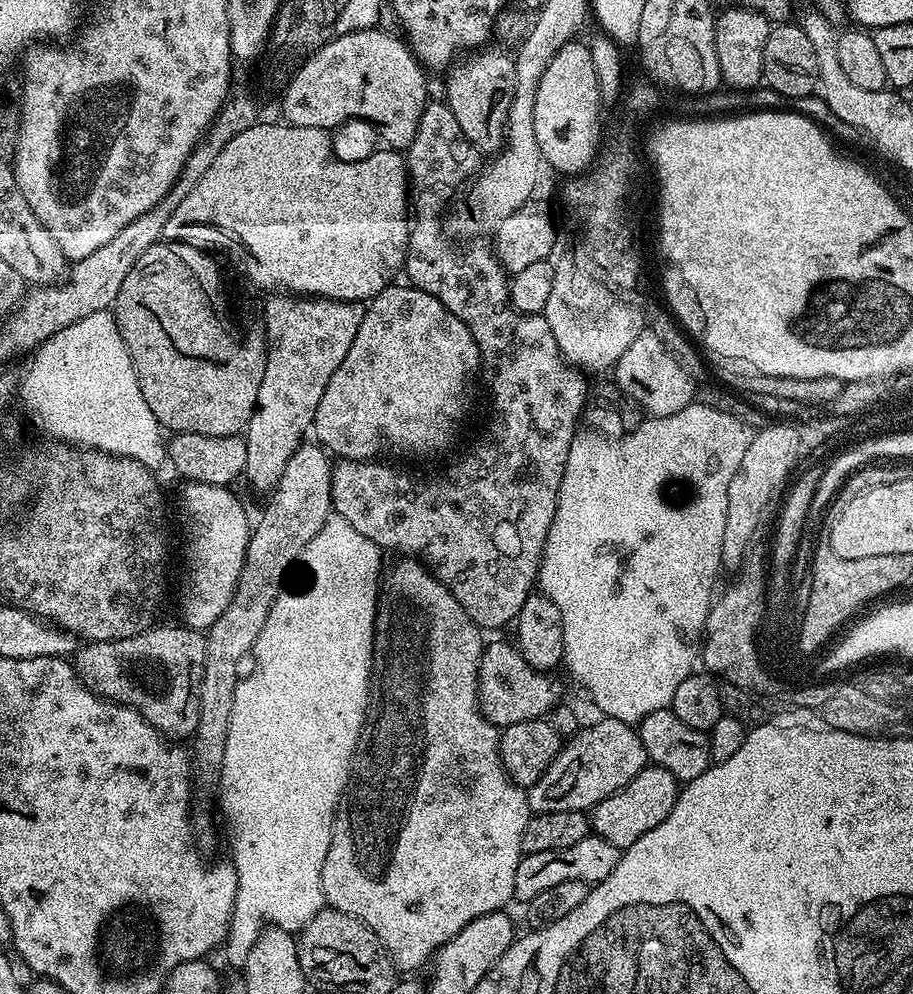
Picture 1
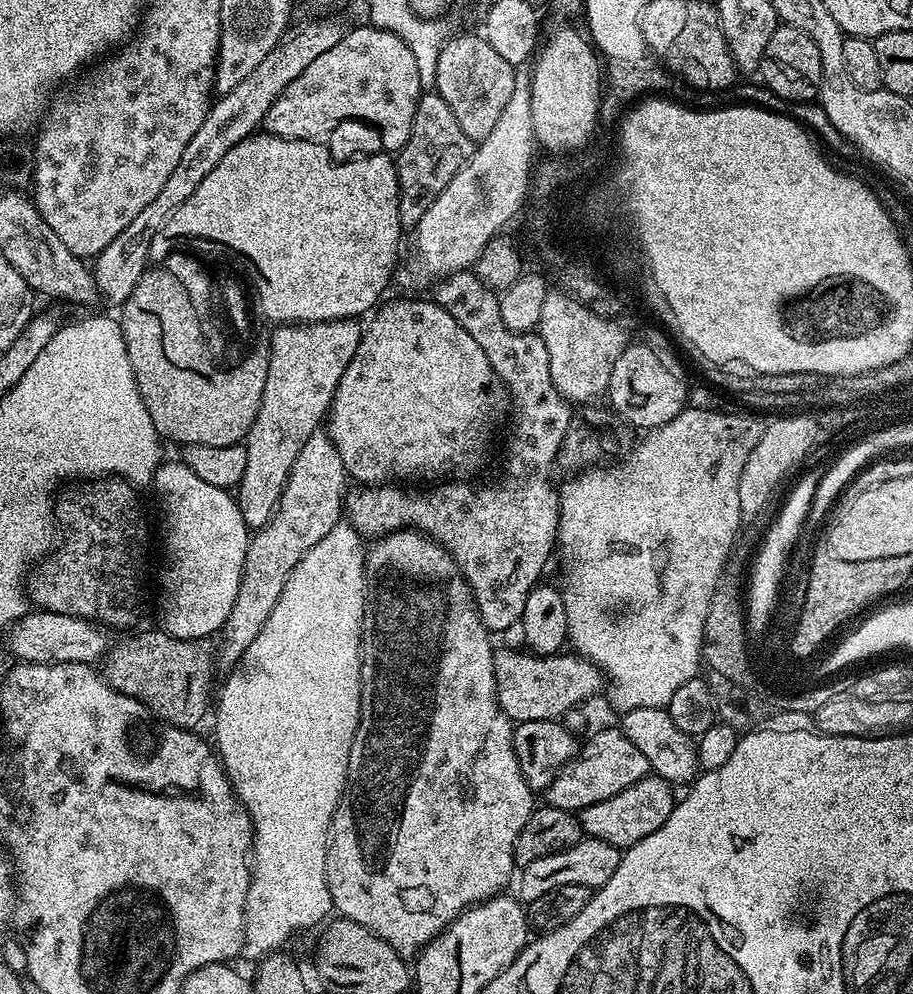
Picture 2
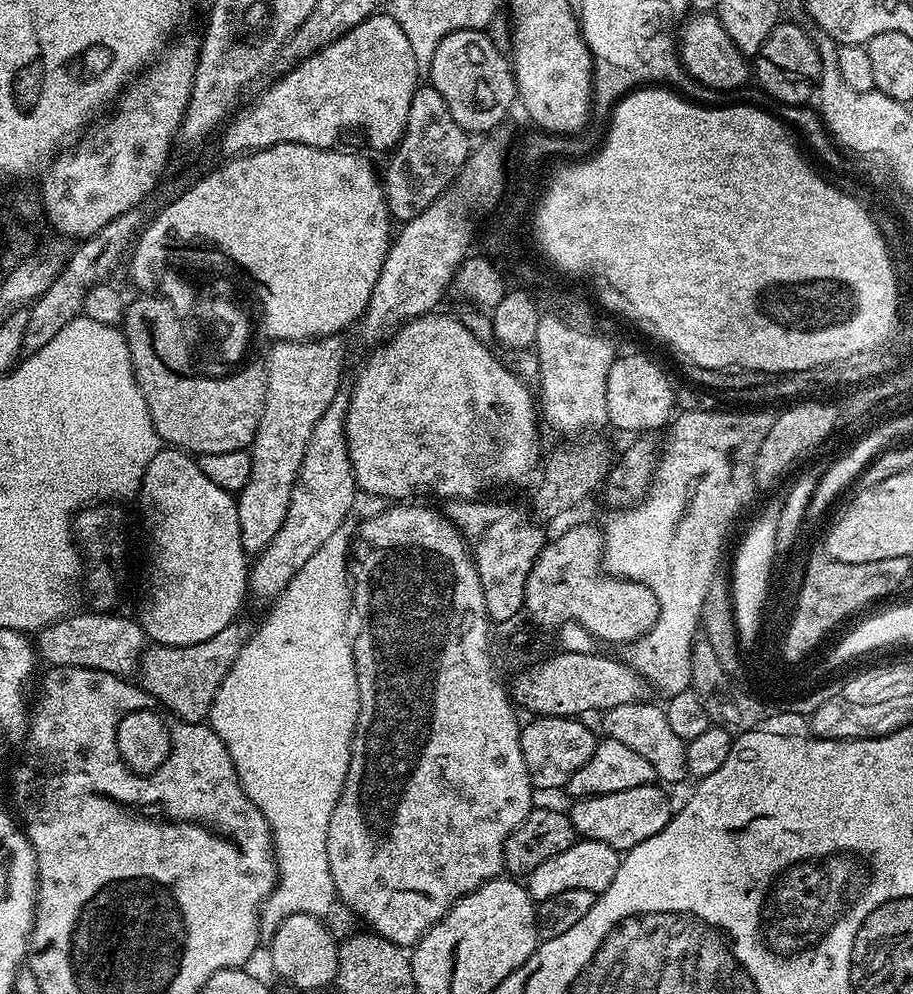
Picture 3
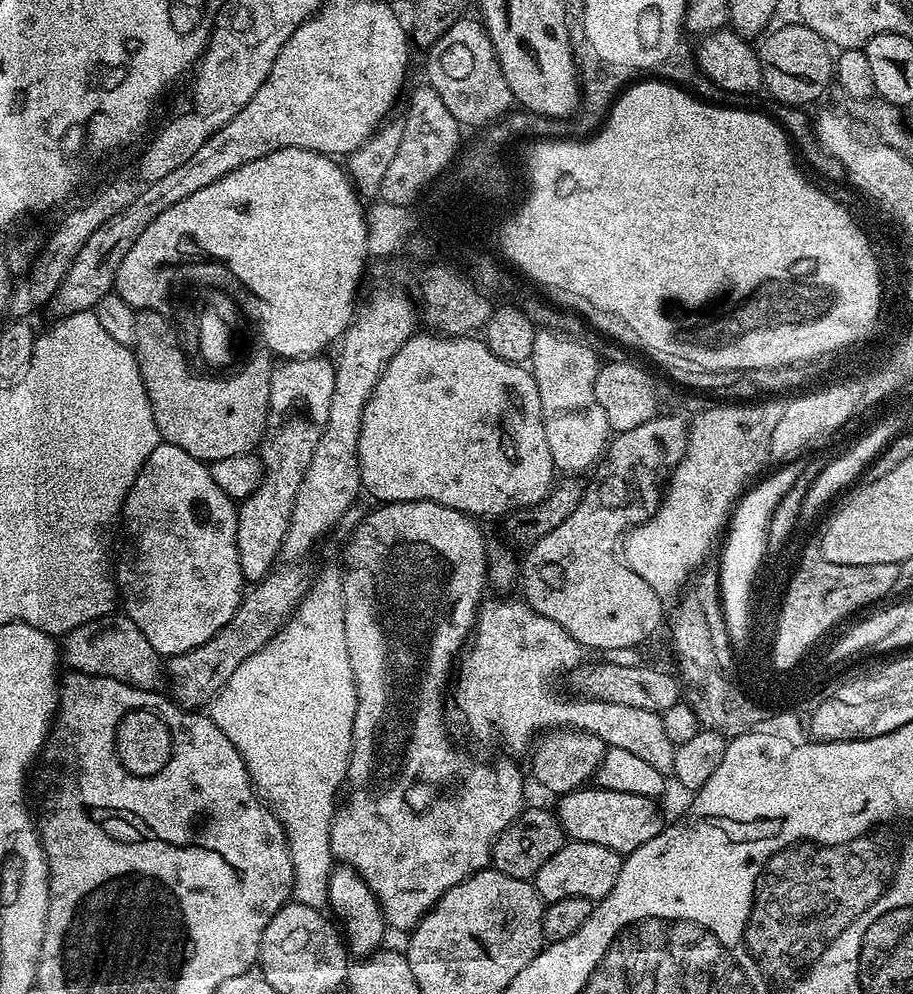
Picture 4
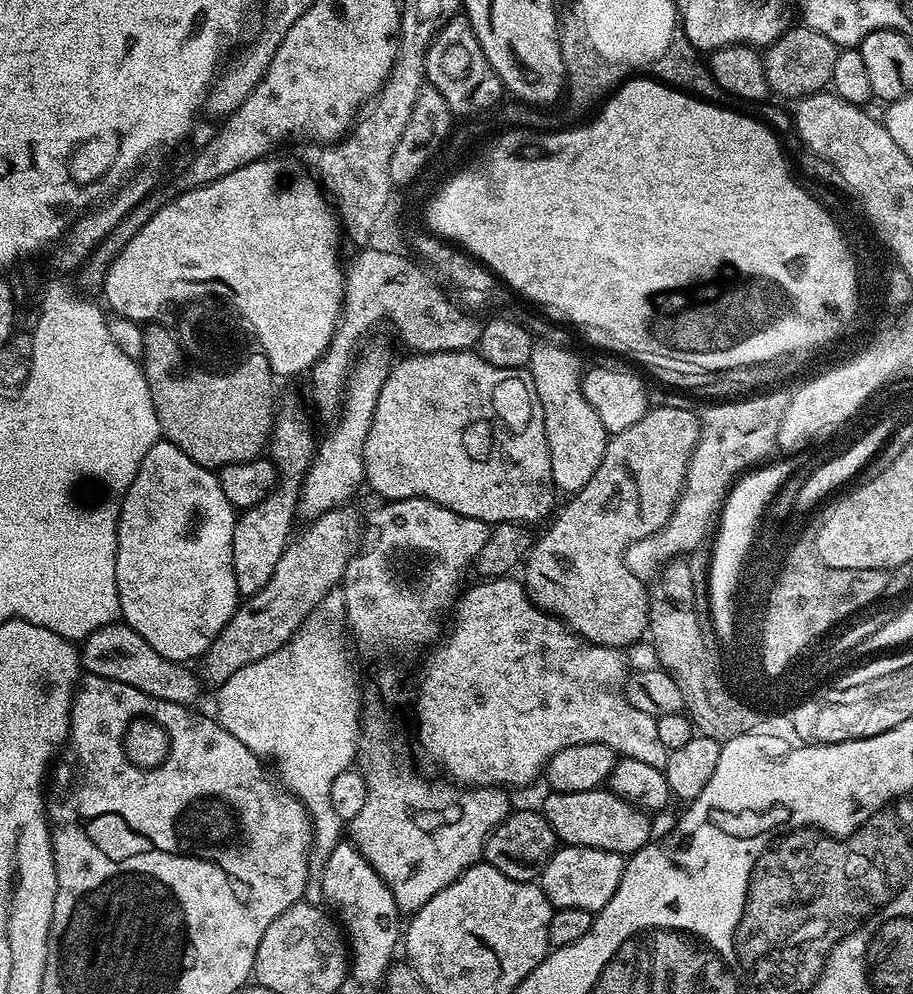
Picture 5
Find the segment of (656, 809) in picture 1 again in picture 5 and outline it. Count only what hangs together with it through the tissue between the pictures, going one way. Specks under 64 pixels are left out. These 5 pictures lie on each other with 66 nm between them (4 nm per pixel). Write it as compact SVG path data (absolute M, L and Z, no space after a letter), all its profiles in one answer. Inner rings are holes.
M603 787L585 792L547 793L542 811L556 832L557 841L574 848L601 848L629 857L653 839L649 813L641 812L629 800L623 800Z

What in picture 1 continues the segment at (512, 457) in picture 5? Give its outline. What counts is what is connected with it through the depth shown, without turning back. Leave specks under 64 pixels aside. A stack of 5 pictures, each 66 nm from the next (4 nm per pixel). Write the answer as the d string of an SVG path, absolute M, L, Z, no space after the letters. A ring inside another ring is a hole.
M393 282L367 301L362 326L358 326L358 334L354 334L354 343L346 353L346 358L342 358L342 366L338 366L330 382L326 382L326 394L322 394L322 402L318 402L316 407L314 434L316 432L319 443L333 457L340 460L375 461L377 458L392 458L388 456L404 456L407 452L413 452L416 456L428 456L431 452L440 452L451 442L452 435L455 434L456 427L464 416L464 407L468 404L468 383L471 382L472 375L475 372L479 373L481 368L482 361L478 346L470 330L457 316L450 314L450 310L446 310L446 306L442 306L442 302L434 298L434 294L426 294L420 288L413 288L404 282Z

